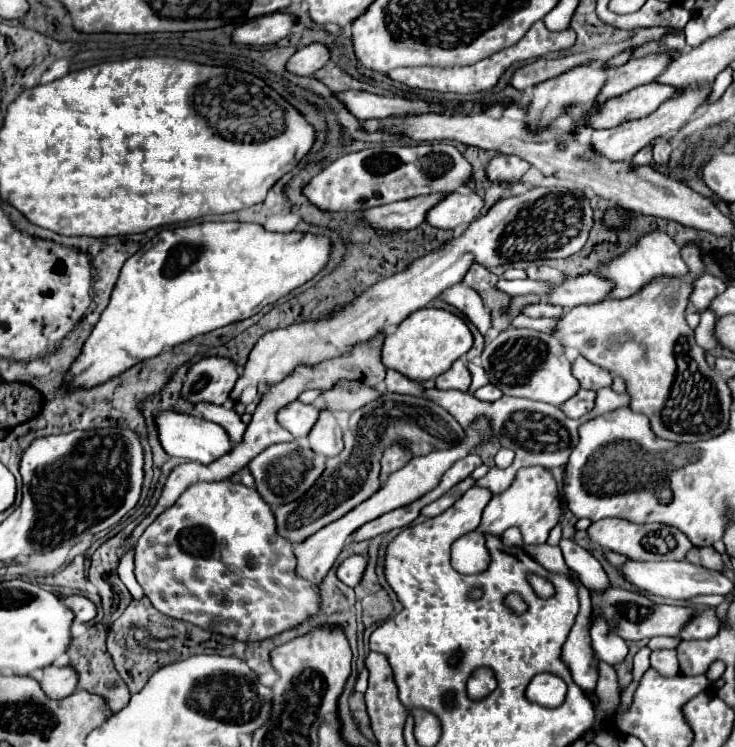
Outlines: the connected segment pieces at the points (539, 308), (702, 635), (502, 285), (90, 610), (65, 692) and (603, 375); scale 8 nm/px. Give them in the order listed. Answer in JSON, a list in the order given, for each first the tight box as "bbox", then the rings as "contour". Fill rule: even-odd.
[{"bbox":[522,302,564,318],"contour":[[[536,302],[536,304],[528,304],[522,308],[522,314],[530,316],[530,318],[558,318],[564,312],[562,306],[554,306],[548,302]]]},{"bbox":[682,610,718,640],"contour":[[[706,610],[696,614],[696,618],[682,630],[682,640],[708,640],[718,634],[718,618],[714,610]]]},{"bbox":[496,278,546,296],"contour":[[[530,278],[526,280],[498,280],[498,286],[496,290],[504,292],[504,294],[510,294],[510,296],[516,296],[516,294],[526,294],[526,292],[536,292],[536,294],[542,294],[546,292],[546,288],[542,288],[542,284],[534,284]]]},{"bbox":[64,594,96,622],"contour":[[[82,594],[68,596],[64,600],[64,604],[74,612],[76,620],[80,620],[80,622],[88,622],[88,620],[92,620],[96,616],[96,606],[86,596],[82,596]]]},{"bbox":[40,666,76,700],"contour":[[[50,666],[44,670],[44,676],[40,680],[40,688],[52,700],[66,698],[76,690],[76,672],[72,672],[70,666],[62,666],[62,668]]]},{"bbox":[572,356,612,390],"contour":[[[578,356],[574,360],[572,374],[580,382],[580,386],[586,388],[586,390],[598,390],[598,388],[604,388],[604,386],[612,384],[612,374],[606,368],[600,368],[600,366],[592,364],[584,356]]]}]

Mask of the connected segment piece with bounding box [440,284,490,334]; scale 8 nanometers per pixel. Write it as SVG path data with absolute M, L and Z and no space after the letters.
M456 284L454 288L448 288L446 292L440 294L440 298L452 306L456 306L460 312L468 316L468 320L482 332L486 334L490 328L490 312L482 304L480 294L474 288Z

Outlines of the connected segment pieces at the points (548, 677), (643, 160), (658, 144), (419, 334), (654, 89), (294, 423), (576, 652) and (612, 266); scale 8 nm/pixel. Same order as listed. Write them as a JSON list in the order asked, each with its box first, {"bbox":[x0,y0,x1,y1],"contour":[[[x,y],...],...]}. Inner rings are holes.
[{"bbox":[526,674,567,708],"contour":[[[537,674],[526,688],[526,698],[546,708],[556,708],[564,702],[567,692],[565,684],[556,674]]]},{"bbox":[630,146,652,166],"contour":[[[650,146],[642,148],[632,160],[630,160],[630,166],[648,166],[652,164],[652,152],[650,152]]]},{"bbox":[650,138,672,162],"contour":[[[656,138],[650,142],[652,146],[652,152],[654,152],[654,162],[668,162],[670,160],[670,154],[672,154],[672,146],[668,142],[668,138]]]},{"bbox":[382,308,472,382],"contour":[[[422,308],[410,314],[390,336],[386,336],[382,346],[382,364],[402,372],[410,380],[422,382],[446,372],[454,360],[472,348],[472,344],[472,332],[460,316],[440,308]]]},{"bbox":[592,80,684,130],"contour":[[[656,80],[642,84],[642,86],[626,92],[624,96],[618,96],[618,100],[610,100],[610,104],[606,104],[606,108],[602,108],[602,116],[598,116],[592,130],[614,128],[628,120],[638,120],[638,118],[650,116],[662,102],[672,100],[680,94],[684,94],[684,88],[660,84]]]},{"bbox":[278,400,318,440],"contour":[[[298,400],[286,404],[278,410],[278,424],[292,432],[298,440],[304,440],[310,432],[310,428],[318,420],[318,406],[316,404],[302,404]]]},{"bbox":[562,582,598,694],"contour":[[[578,582],[580,590],[580,612],[576,616],[576,622],[568,634],[566,644],[562,646],[562,660],[568,664],[574,682],[582,688],[584,694],[594,692],[596,680],[598,680],[598,660],[594,656],[594,650],[590,646],[590,614],[592,614],[592,600],[590,592]]]},{"bbox":[594,232,688,298],"contour":[[[652,232],[652,234],[646,234],[634,248],[630,248],[620,258],[612,260],[610,264],[600,266],[600,272],[594,272],[594,274],[610,276],[616,282],[614,292],[610,294],[610,298],[628,298],[628,296],[636,294],[640,288],[644,288],[648,282],[652,282],[656,278],[680,278],[680,276],[686,276],[688,266],[680,256],[680,248],[674,244],[674,240],[670,240],[670,236],[666,236],[662,232]]]}]

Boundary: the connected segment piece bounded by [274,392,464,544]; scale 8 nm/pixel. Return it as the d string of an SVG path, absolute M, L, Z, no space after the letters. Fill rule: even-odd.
M390 392L382 394L374 402L368 402L366 406L350 414L350 422L344 432L344 450L338 456L328 458L326 470L322 472L314 488L310 488L310 492L306 492L306 496L302 496L300 500L294 500L274 510L278 534L292 544L304 542L320 528L342 518L352 508L368 500L374 492L378 492L382 484L380 460L384 456L384 450L388 450L392 444L400 444L414 456L426 456L428 452L434 452L438 448L454 448L462 440L464 428L432 400ZM432 434L442 434L442 440Z

